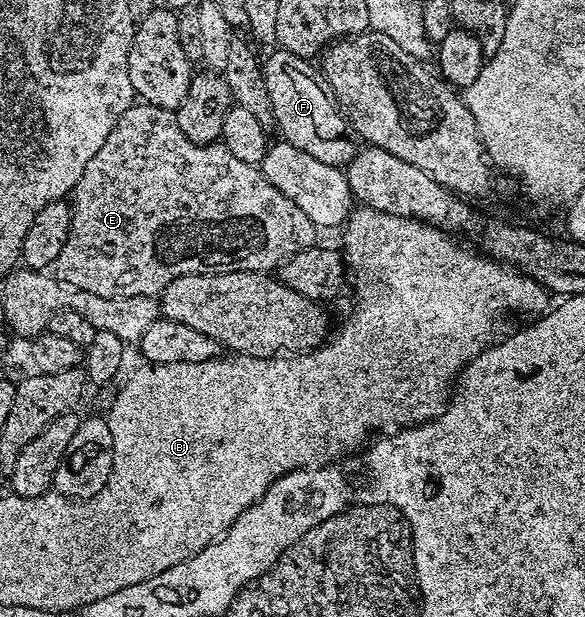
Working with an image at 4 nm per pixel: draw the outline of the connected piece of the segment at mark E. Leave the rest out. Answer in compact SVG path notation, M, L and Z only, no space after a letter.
M134 103L114 123L114 131L106 135L106 143L98 147L94 159L86 163L86 171L78 179L74 192L70 197L72 206L72 227L66 239L66 247L58 255L54 266L55 276L68 285L78 287L82 291L94 291L94 295L107 297L129 297L130 295L146 295L156 297L164 292L164 288L174 279L182 279L182 275L195 273L229 273L230 271L250 271L251 273L271 274L279 270L281 263L289 261L294 255L313 248L317 244L316 233L318 226L274 183L265 179L263 172L250 163L242 163L242 159L230 155L230 151L223 143L210 145L195 145L182 135L182 127L178 127L173 110L163 109L157 105Z

